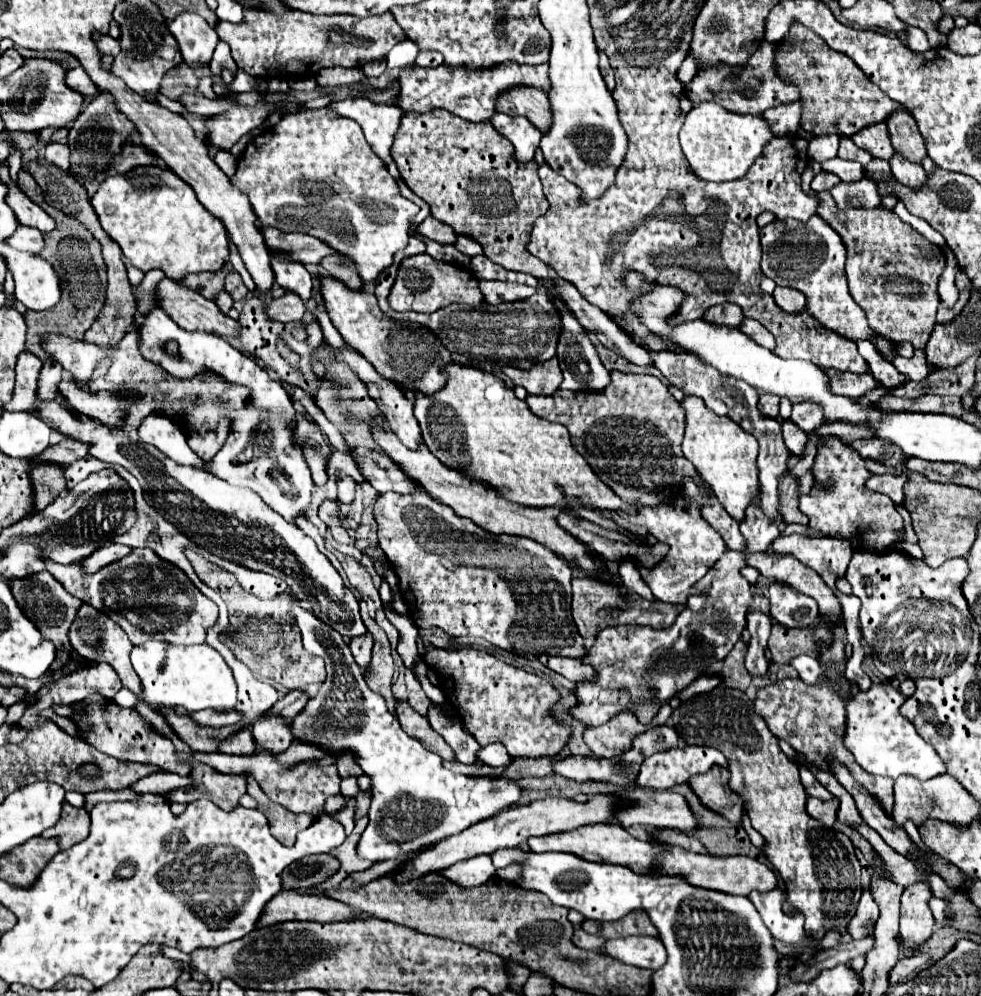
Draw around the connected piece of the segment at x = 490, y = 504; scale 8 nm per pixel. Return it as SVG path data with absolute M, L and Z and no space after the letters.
M373 426L371 428L373 438L377 440L377 444L385 450L385 454L397 462L405 474L409 474L409 478L417 480L419 484L423 484L423 488L431 494L431 498L441 500L443 504L451 506L455 510L457 516L463 518L471 518L475 524L479 524L485 530L491 530L493 534L515 534L515 536L527 536L543 546L547 546L549 550L563 554L565 558L575 558L579 562L579 566L583 570L587 570L587 576L595 576L595 566L591 562L591 558L587 556L587 546L581 544L577 538L573 538L569 532L565 532L557 522L555 516L558 516L562 511L562 505L551 508L527 508L515 502L509 502L501 496L497 496L495 490L473 482L469 478L465 478L463 474L459 474L457 470L449 470L445 464L441 464L431 452L429 448L423 444L421 450L413 452L409 448L405 448L399 438L393 432L383 432L381 426Z

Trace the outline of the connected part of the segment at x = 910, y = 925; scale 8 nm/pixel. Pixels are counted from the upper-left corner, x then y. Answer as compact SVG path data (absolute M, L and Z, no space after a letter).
M915 882L905 888L901 896L901 936L905 956L911 956L911 948L925 942L933 934L933 914L929 910L931 888L927 882Z

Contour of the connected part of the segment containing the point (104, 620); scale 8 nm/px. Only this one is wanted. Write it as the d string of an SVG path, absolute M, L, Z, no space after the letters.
M83 604L77 612L77 618L69 630L69 640L71 640L71 646L77 650L77 654L81 654L83 658L87 660L93 660L93 662L107 662L115 668L115 672L119 674L121 682L125 688L129 688L133 694L141 696L143 694L143 686L141 686L141 680L137 678L131 662L129 662L129 652L133 648L133 644L129 642L127 634L123 632L123 628L113 622L107 614L101 614L99 610L95 610L93 606L89 604Z

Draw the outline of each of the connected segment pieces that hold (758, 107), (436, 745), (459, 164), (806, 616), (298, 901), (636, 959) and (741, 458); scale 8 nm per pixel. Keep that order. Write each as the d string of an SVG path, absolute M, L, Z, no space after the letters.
M763 40L761 46L749 56L749 62L745 66L715 62L697 70L693 80L687 84L685 94L695 104L715 100L715 102L721 102L725 110L735 110L737 114L761 114L771 106L799 100L799 88L791 82L785 82L777 74L775 56L777 56L777 44Z
M395 700L395 716L403 730L411 736L417 738L427 750L433 750L445 760L453 760L453 750L447 746L447 742L429 726L429 720L421 714L417 714L405 700Z
M431 110L427 114L407 112L405 118L401 118L401 134L397 134L393 142L391 156L405 184L431 206L431 214L437 220L449 224L457 234L475 238L483 246L485 256L499 266L515 272L529 272L541 286L557 282L557 298L565 298L565 306L581 318L581 324L589 332L597 332L607 348L633 364L653 364L649 362L649 354L619 330L603 310L585 302L573 284L557 274L553 276L549 266L525 250L533 222L549 208L537 176L539 164L533 160L517 162L513 144L497 134L491 122L469 122L447 110Z
M771 584L769 600L773 620L787 628L809 628L819 616L817 602L813 598L779 584Z
M281 890L277 898L265 906L259 926L275 926L289 920L313 920L313 922L341 922L357 920L355 912L329 896L307 894L305 890Z
M627 936L619 940L609 940L605 952L625 964L649 970L659 970L667 960L665 946L655 936Z
M685 396L681 400L685 410L685 440L683 440L683 454L689 458L701 478L711 486L717 500L723 508L741 522L745 506L757 496L759 486L759 466L757 466L757 440L755 436L747 434L733 422L729 416L713 414L701 398Z

